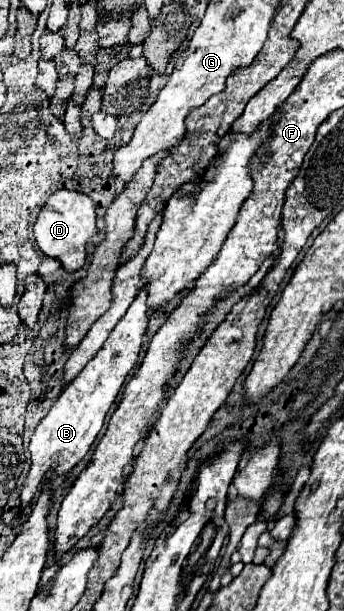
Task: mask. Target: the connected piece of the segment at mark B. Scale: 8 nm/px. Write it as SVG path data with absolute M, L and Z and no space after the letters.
M139 291L131 307L127 309L125 317L117 323L117 327L111 331L109 339L105 341L103 349L85 365L85 369L77 375L77 379L63 389L47 417L37 425L31 443L29 443L29 453L31 453L31 471L25 479L25 485L21 489L21 503L19 509L25 509L33 495L39 491L39 485L47 479L47 473L53 471L57 475L69 473L89 451L93 445L97 433L103 427L105 415L115 403L115 397L127 377L127 373L133 369L139 351L141 351L141 341L147 329L149 321L149 309L145 305L147 293Z

